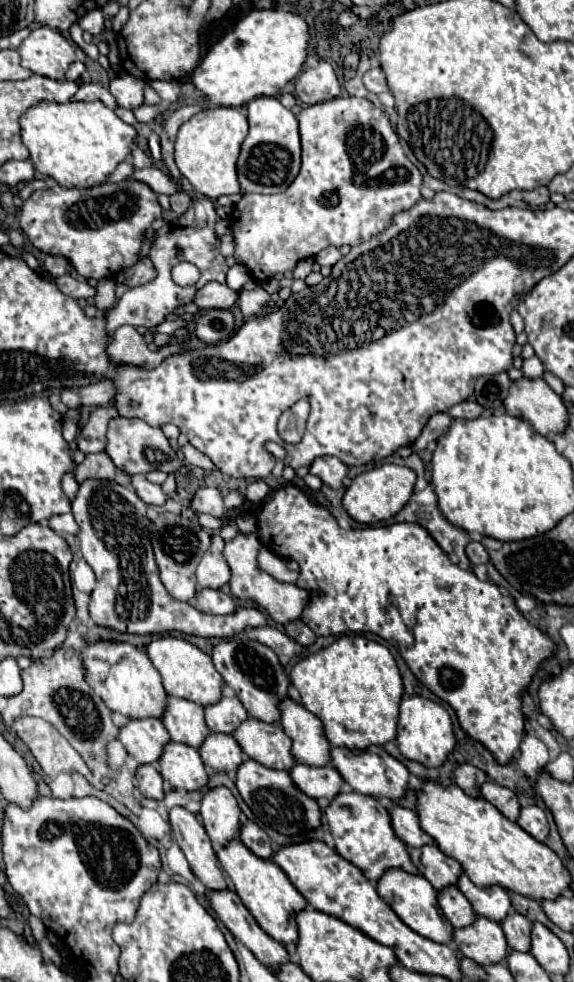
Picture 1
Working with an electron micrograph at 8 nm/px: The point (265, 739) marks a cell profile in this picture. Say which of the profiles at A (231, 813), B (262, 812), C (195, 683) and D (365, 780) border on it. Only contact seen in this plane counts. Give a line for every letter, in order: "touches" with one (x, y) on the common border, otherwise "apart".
A: apart
B: touches (264, 764)
C: apart
D: apart

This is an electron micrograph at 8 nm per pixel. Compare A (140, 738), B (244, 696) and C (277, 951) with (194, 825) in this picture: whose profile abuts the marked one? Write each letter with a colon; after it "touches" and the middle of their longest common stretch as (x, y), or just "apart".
A: apart
B: apart
C: touches (218, 889)

